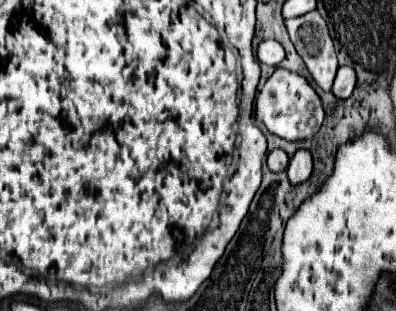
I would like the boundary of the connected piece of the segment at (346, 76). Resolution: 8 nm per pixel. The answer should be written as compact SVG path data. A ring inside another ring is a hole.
M342 66L336 74L336 80L334 80L334 86L332 86L332 92L336 98L350 98L352 90L356 88L356 70L350 68L350 66Z

